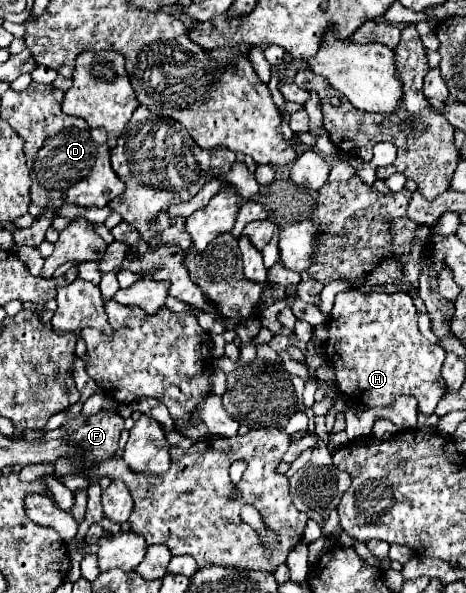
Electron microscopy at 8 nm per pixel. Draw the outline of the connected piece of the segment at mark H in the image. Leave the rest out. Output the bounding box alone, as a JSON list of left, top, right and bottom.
[324,290,446,414]

